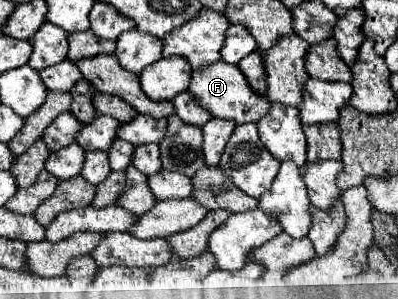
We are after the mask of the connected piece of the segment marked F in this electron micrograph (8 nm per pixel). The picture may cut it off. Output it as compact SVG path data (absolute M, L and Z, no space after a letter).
M221 60L215 62L215 64L203 66L199 70L193 70L191 84L189 84L189 94L211 116L227 118L227 120L233 120L235 124L257 122L263 114L267 114L267 106L269 106L267 96L251 94L251 88L243 82L243 74L237 66L231 66L231 64L221 62Z

